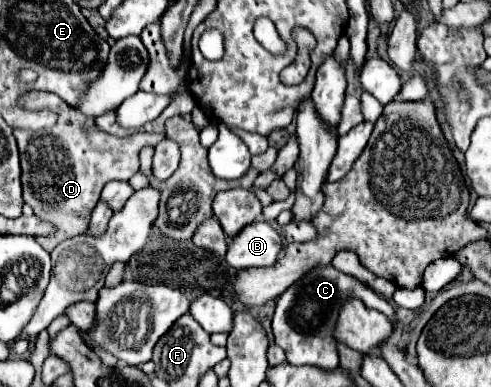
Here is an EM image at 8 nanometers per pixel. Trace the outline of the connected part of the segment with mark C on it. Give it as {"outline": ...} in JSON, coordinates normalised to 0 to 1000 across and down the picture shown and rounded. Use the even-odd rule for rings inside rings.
{"outline":[[[650,685],[633,695],[609,726],[601,726],[576,762],[568,762],[560,788],[560,814],[556,814],[556,866],[560,866],[560,886],[580,907],[585,938],[642,943],[670,959],[682,953],[690,943],[690,917],[686,917],[686,881],[678,871],[678,845],[695,788],[719,767],[784,809],[800,835],[809,835],[800,793],[776,762],[768,762],[723,716],[695,705],[674,685],[666,690]]]}

